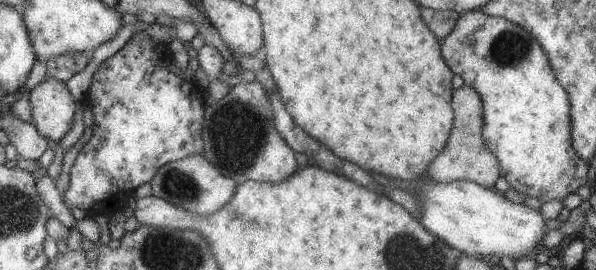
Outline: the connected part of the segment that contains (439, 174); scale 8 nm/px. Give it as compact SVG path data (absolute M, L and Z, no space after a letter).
M461 86L453 90L451 110L453 126L447 133L443 148L427 164L425 174L437 182L471 181L488 189L493 188L499 176L499 167L497 159L487 150L481 136L482 104L479 95L471 87Z

